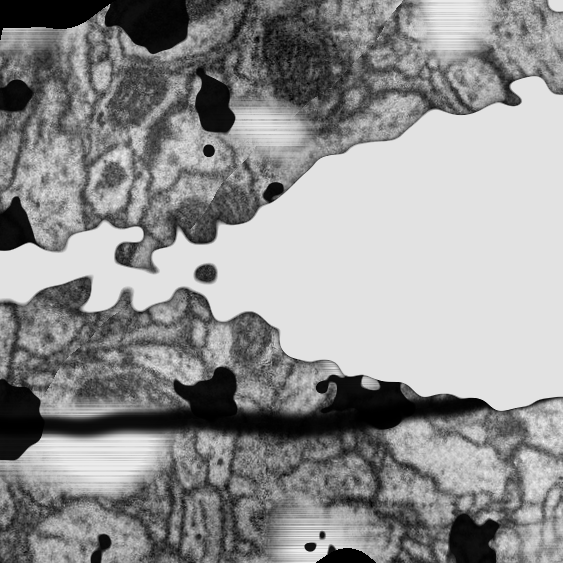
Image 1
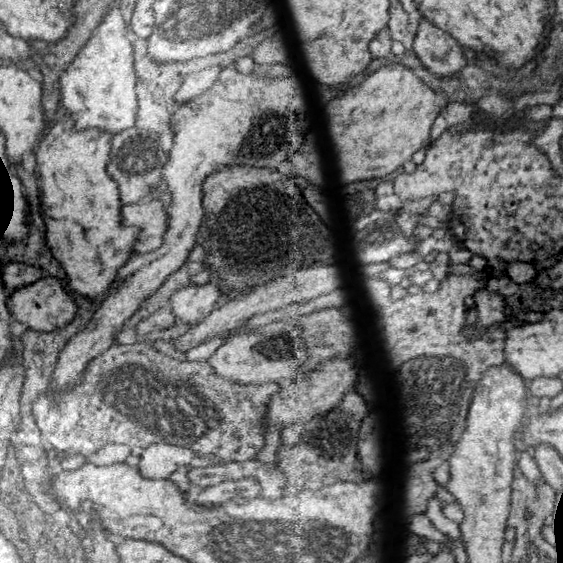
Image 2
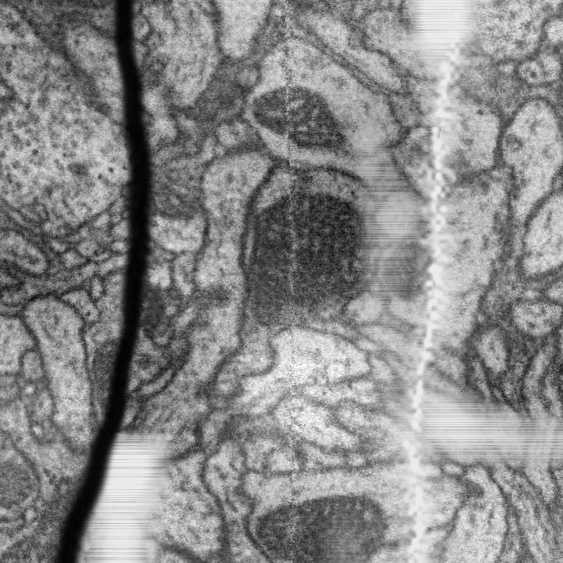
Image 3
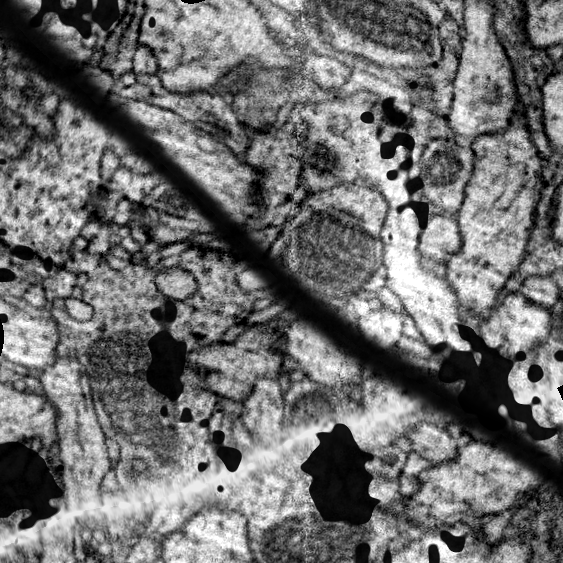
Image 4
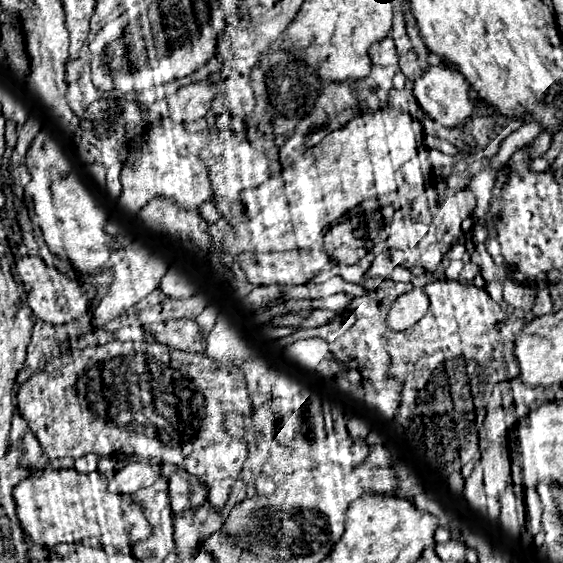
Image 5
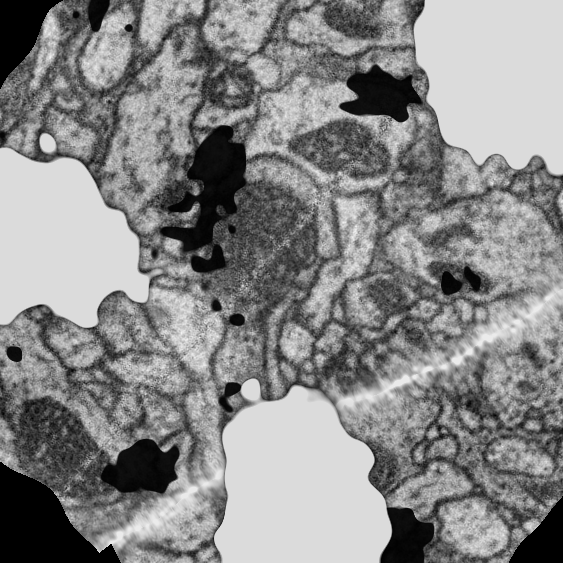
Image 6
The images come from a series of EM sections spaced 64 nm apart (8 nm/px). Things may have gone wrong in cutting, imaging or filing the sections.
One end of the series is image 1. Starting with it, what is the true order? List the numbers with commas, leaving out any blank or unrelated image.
1, 5, 4, 2, 6, 3

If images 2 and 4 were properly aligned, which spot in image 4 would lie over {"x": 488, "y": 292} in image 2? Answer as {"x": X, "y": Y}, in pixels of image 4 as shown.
{"x": 64, "y": 274}

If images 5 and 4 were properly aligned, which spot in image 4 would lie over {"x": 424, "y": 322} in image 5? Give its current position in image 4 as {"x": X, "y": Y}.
{"x": 159, "y": 297}

